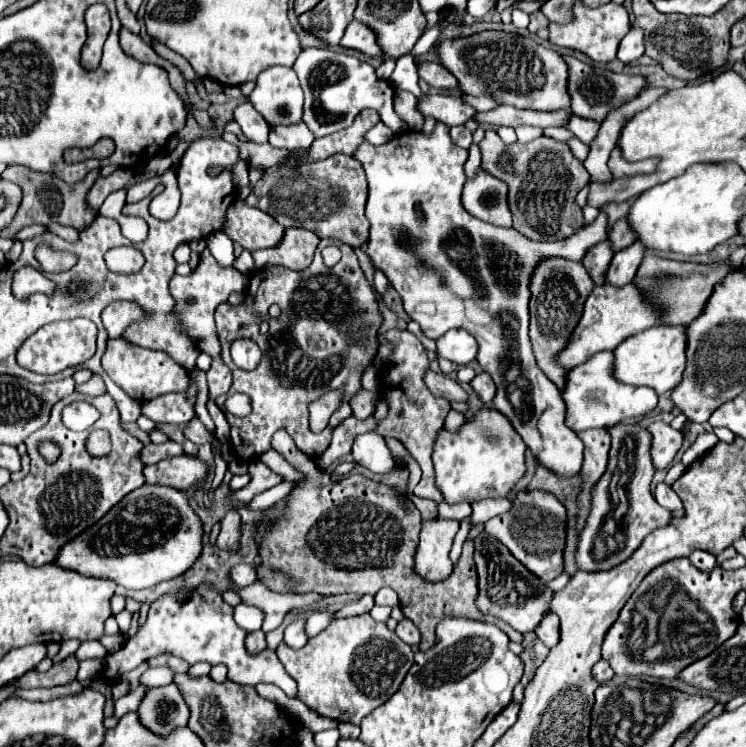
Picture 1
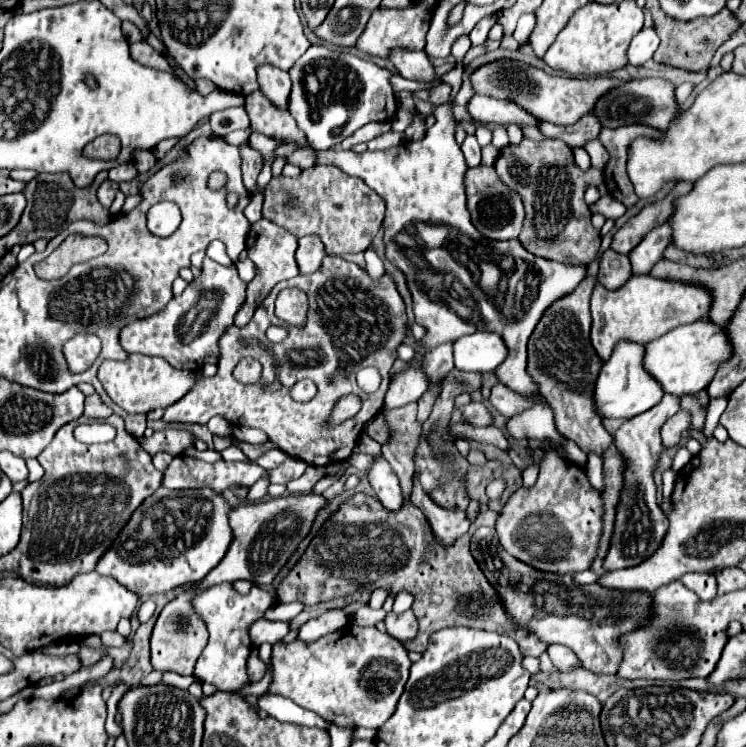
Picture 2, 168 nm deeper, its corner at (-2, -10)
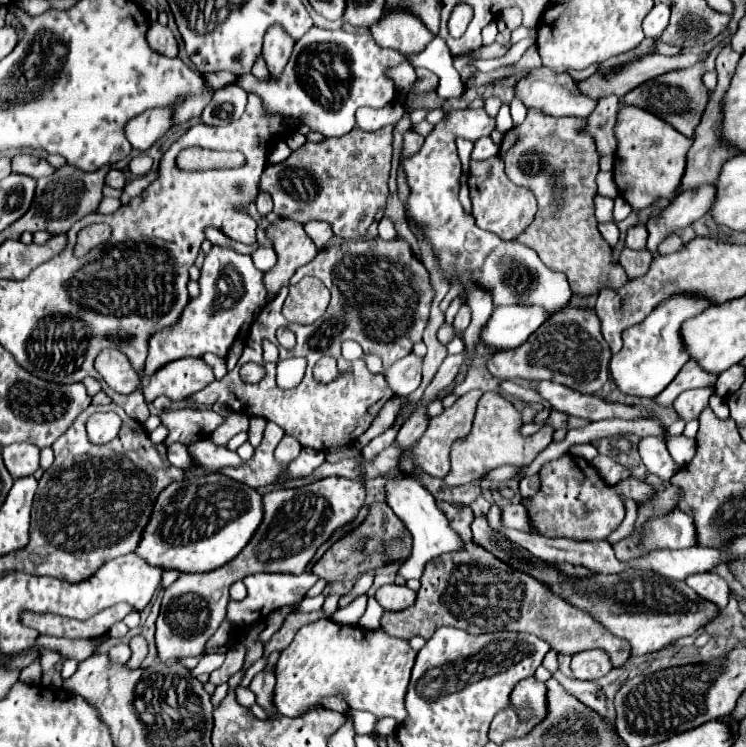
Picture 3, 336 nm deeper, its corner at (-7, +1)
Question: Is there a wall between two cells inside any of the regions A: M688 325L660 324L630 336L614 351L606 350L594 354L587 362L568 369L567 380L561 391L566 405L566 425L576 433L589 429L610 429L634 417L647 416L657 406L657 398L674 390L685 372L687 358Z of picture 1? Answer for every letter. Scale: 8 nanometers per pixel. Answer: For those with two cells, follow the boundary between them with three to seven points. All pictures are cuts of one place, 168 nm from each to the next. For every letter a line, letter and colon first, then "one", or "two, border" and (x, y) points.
A: two, border (614, 351), (612, 372), (618, 381), (627, 384), (645, 385), (658, 394)

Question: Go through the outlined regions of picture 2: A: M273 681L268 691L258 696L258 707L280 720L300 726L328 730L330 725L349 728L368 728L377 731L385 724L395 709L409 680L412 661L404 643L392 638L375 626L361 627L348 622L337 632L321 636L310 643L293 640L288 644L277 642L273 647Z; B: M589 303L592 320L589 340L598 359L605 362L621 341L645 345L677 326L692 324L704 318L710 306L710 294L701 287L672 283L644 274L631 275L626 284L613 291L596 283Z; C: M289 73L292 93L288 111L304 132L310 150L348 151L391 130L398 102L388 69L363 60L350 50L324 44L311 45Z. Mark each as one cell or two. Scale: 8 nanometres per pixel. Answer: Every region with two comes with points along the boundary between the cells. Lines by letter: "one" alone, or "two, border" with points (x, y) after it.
A: two, border (267, 691), (288, 696), (300, 705), (312, 709), (329, 725)
B: one
C: two, border (390, 120), (371, 121), (362, 125), (340, 141), (334, 148)

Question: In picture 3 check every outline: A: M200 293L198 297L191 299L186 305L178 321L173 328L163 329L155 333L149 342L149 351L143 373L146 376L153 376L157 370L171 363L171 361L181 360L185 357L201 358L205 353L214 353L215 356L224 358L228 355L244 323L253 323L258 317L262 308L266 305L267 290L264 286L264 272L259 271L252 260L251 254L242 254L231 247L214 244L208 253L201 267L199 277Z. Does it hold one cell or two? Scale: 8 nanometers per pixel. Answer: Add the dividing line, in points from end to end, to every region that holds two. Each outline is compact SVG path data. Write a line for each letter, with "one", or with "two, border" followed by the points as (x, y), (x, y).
A: one

